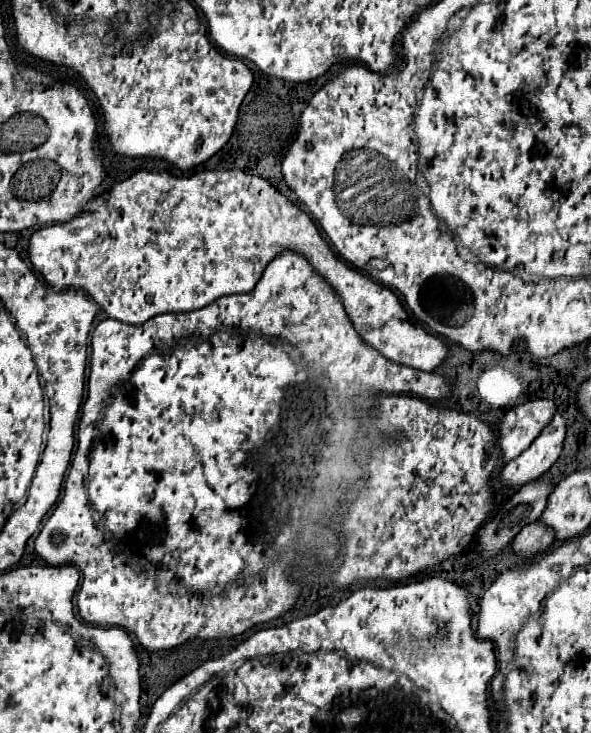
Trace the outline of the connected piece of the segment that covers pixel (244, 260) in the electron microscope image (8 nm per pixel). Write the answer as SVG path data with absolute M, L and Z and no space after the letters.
M237 169L199 171L189 177L139 171L113 185L107 199L95 209L85 211L67 223L43 227L29 239L29 259L49 285L85 289L111 319L135 325L161 313L203 309L223 295L249 293L255 289L265 267L283 251L301 253L315 273L325 277L331 289L341 297L355 331L385 359L421 371L433 371L445 359L445 343L427 333L421 325L413 325L389 287L363 277L359 271L337 259L329 245L321 239L315 223L279 191L275 191L269 181Z

